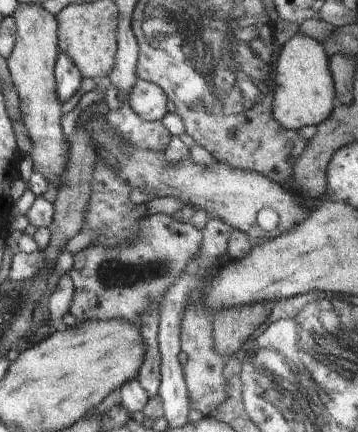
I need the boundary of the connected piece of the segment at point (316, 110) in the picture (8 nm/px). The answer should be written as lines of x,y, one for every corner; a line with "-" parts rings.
302,33
293,35
281,45
279,59
276,59
276,90
272,107
273,117
285,129
318,126
331,115
335,105
335,85
328,58
321,42

